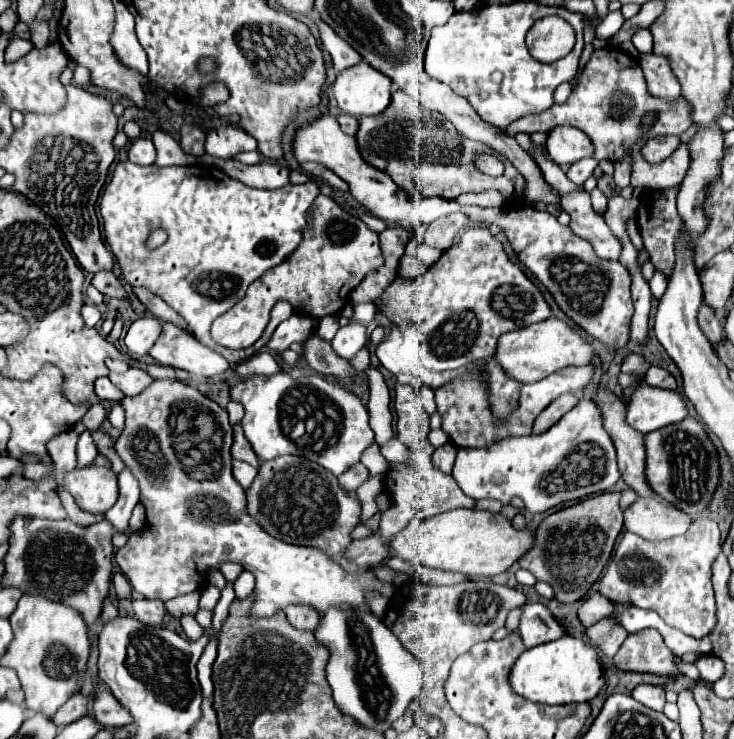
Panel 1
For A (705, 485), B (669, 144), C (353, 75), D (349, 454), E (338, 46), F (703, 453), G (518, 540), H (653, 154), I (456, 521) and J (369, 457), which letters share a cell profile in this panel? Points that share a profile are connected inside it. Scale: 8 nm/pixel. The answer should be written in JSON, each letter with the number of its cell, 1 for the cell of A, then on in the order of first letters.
{"A":1,"B":2,"C":3,"D":4,"E":5,"F":1,"G":6,"H":2,"I":6,"J":7}

